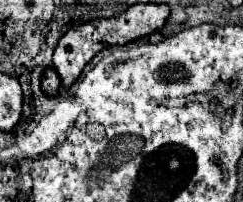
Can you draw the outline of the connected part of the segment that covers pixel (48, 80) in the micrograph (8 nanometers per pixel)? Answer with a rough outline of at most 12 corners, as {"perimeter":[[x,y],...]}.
{"perimeter":[[55,67],[45,69],[41,87],[57,95],[61,81]]}

